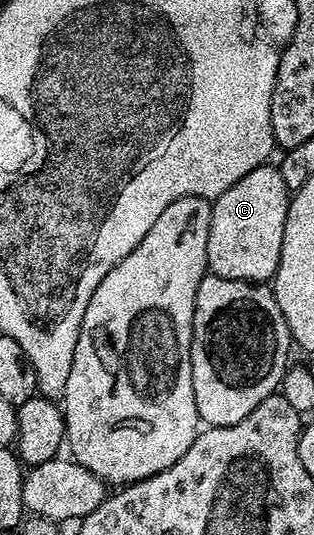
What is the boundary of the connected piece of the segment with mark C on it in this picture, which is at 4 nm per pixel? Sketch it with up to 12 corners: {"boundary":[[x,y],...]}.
{"boundary":[[263,163],[213,198],[209,272],[269,282],[291,196]]}

